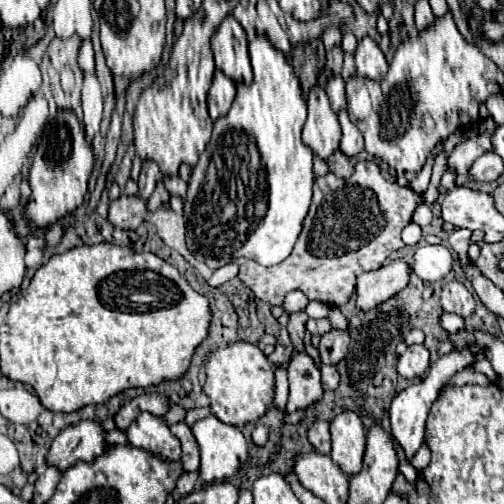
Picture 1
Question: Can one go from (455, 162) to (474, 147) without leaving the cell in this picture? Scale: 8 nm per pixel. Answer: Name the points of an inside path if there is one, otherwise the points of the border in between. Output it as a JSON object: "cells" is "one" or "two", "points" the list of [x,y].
{"cells":"one","points":[[464,157]]}

